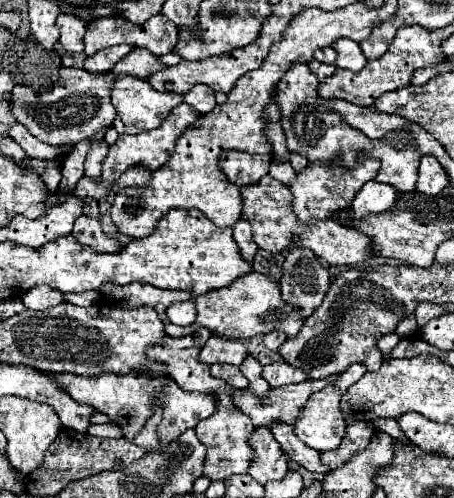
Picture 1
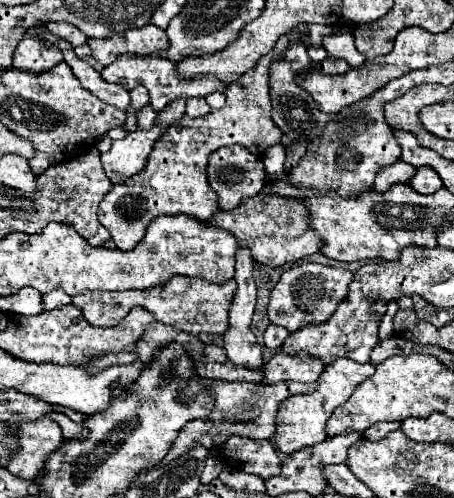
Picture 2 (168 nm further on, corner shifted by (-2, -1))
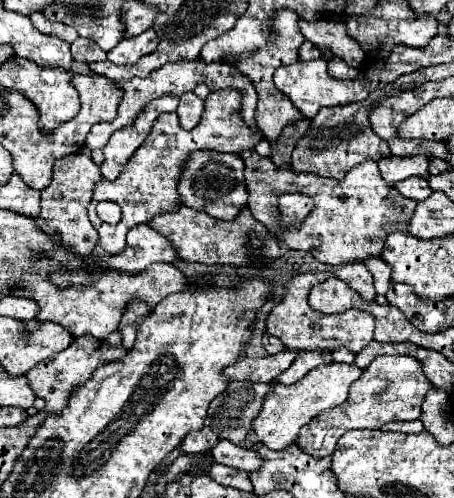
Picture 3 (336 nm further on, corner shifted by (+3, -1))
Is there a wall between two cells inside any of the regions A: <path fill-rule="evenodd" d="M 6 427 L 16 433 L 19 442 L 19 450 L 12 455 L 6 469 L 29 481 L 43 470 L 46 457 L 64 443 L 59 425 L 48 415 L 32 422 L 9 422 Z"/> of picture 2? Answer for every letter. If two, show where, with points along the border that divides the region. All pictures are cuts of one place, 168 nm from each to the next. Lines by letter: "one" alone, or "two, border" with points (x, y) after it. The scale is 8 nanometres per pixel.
A: one

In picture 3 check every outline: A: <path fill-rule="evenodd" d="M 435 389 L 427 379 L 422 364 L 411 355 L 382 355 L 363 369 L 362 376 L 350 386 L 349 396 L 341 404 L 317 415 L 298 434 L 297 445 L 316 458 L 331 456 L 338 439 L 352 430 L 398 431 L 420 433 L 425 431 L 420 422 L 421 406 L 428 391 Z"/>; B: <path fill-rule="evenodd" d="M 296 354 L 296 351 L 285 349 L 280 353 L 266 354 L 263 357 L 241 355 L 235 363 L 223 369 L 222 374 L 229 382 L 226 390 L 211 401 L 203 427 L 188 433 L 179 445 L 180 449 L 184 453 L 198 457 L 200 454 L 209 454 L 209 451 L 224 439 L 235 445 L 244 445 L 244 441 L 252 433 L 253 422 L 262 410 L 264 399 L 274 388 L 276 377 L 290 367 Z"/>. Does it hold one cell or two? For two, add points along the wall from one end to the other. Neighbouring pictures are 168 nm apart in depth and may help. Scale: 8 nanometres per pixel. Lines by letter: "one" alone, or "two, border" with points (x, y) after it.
A: two, border (418, 420), (391, 420), (385, 422), (380, 427), (381, 429)
B: two, border (229, 382), (232, 380), (274, 382)

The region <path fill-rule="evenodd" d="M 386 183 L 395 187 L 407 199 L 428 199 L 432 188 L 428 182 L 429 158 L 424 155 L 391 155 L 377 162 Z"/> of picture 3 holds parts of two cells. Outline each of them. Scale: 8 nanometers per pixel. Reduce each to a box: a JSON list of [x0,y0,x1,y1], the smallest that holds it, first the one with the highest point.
[[377,155,429,186],[393,176,433,201]]

